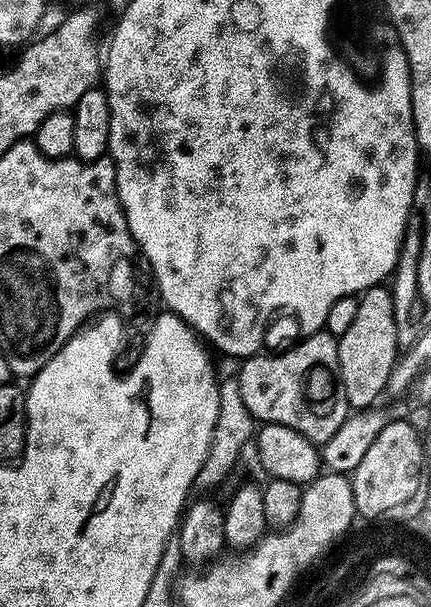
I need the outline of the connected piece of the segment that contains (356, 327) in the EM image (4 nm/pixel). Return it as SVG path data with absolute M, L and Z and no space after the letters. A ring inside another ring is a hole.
M376 286L362 293L354 322L337 339L337 362L341 370L341 386L345 386L348 409L372 407L376 403L375 398L386 393L389 374L401 355L390 287Z

